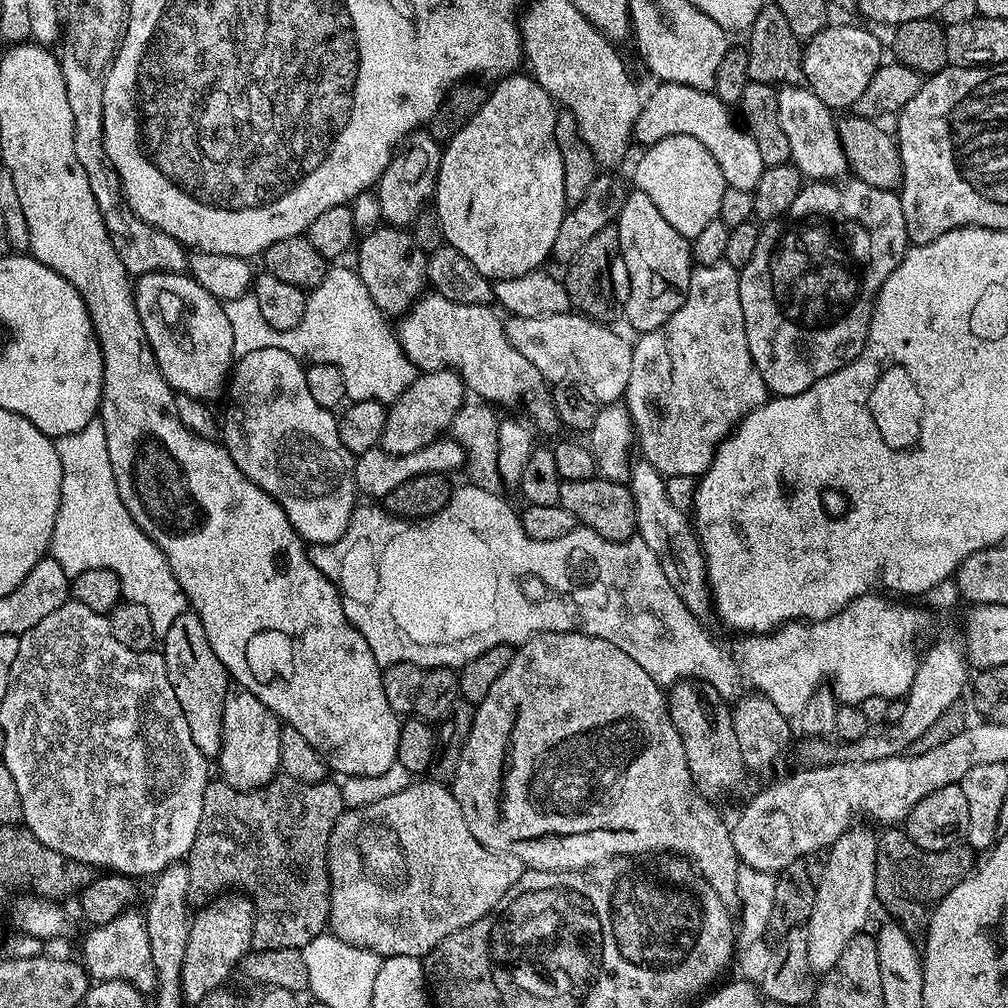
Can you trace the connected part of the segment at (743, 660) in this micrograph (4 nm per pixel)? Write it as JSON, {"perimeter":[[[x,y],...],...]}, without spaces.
{"perimeter":[[[869,594],[867,596],[859,596],[857,600],[852,600],[837,616],[832,616],[828,620],[813,620],[811,622],[793,622],[785,624],[778,628],[775,634],[748,634],[743,637],[744,640],[740,644],[740,676],[744,680],[749,680],[753,684],[755,691],[759,695],[765,696],[767,700],[772,702],[776,709],[783,716],[789,718],[799,717],[803,707],[810,702],[811,696],[817,692],[825,682],[823,680],[836,680],[834,685],[834,693],[837,701],[841,705],[854,704],[859,706],[866,698],[882,698],[883,700],[898,700],[908,695],[910,686],[914,682],[914,674],[916,673],[916,665],[918,663],[918,653],[912,647],[916,644],[916,635],[923,630],[928,624],[929,613],[923,607],[920,608],[903,608],[900,604],[891,604],[889,597],[884,594]]]}

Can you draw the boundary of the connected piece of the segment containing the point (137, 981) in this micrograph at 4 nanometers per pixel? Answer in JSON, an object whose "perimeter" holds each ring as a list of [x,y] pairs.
{"perimeter":[[[125,910],[110,922],[87,929],[79,959],[82,967],[93,981],[125,980],[139,992],[151,993],[156,986],[156,970],[150,954],[150,938],[145,917],[136,910]]]}

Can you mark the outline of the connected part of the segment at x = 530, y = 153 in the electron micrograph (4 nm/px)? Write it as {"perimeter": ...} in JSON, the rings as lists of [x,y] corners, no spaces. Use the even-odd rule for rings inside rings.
{"perimeter":[[[509,74],[497,79],[495,81],[496,89],[493,92],[491,89],[485,95],[484,104],[474,114],[474,118],[470,118],[464,123],[462,130],[458,130],[458,134],[451,136],[443,145],[440,154],[440,169],[436,179],[434,211],[436,217],[440,220],[442,234],[446,243],[454,250],[458,250],[458,254],[470,258],[473,266],[493,282],[505,280],[506,278],[518,278],[522,274],[537,271],[543,265],[540,263],[544,259],[547,261],[551,257],[554,238],[558,234],[558,226],[562,226],[562,218],[566,211],[564,191],[562,190],[562,154],[558,154],[558,142],[554,142],[554,122],[556,121],[558,105],[551,94],[546,90],[542,90],[542,86],[530,74],[520,75]]]}

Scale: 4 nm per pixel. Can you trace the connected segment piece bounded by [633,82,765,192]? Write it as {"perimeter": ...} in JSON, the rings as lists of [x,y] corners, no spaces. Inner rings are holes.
{"perimeter":[[[662,82],[655,85],[656,88],[652,94],[643,101],[638,116],[638,122],[635,123],[635,130],[633,137],[637,143],[642,142],[643,147],[652,146],[654,143],[668,138],[670,135],[686,135],[692,136],[706,146],[714,160],[718,162],[720,171],[727,187],[746,190],[751,192],[756,188],[758,180],[765,170],[762,162],[762,154],[759,153],[758,144],[754,141],[753,136],[748,130],[742,127],[736,119],[735,113],[730,112],[731,107],[722,101],[713,91],[705,90],[703,88],[696,88],[690,86],[683,86],[682,83],[666,83]]]}

